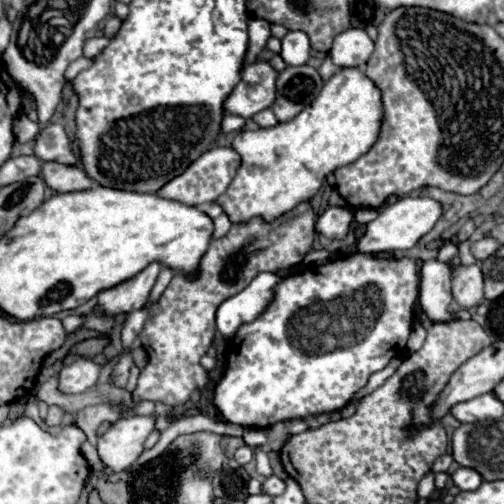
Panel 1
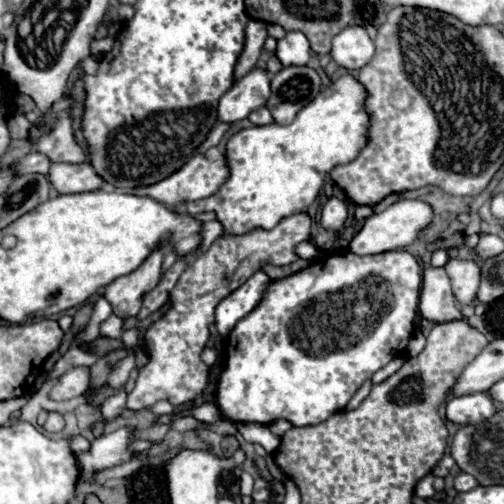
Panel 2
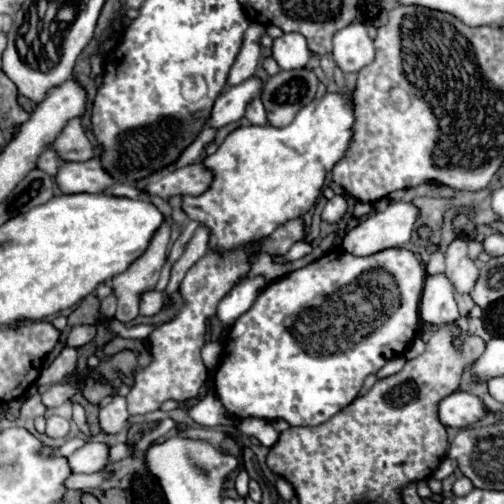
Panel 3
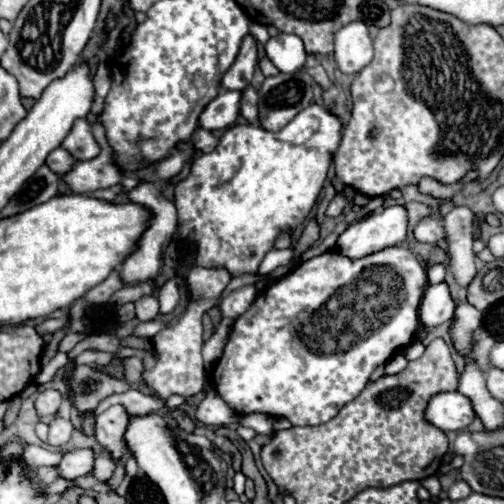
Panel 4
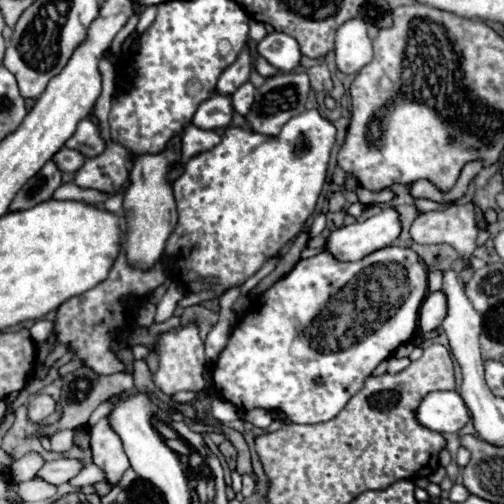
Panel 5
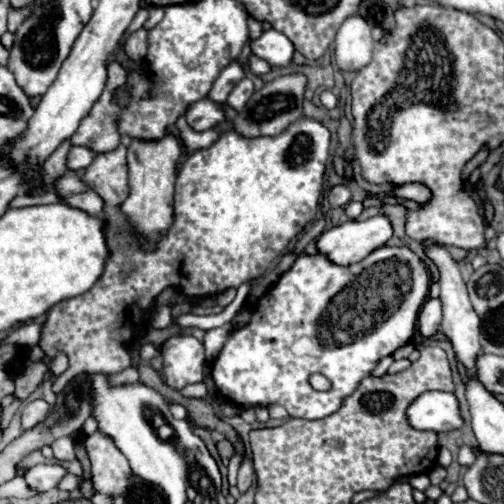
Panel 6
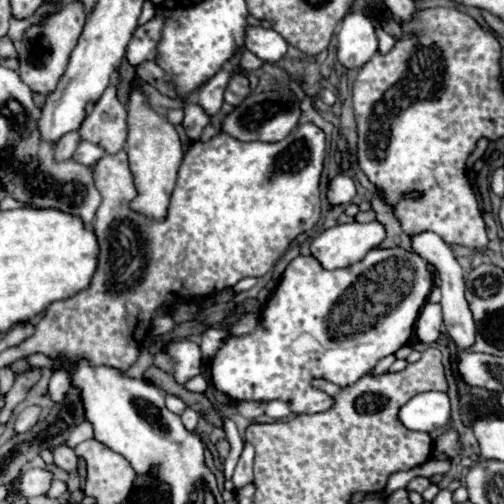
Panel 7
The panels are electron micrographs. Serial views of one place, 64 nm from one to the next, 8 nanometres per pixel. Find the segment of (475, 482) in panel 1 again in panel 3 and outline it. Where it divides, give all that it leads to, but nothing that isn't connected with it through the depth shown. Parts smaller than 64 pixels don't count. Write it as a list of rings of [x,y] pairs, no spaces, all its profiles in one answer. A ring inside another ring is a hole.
[[[462,476],[462,478],[458,478],[458,480],[454,482],[454,486],[452,486],[452,494],[454,494],[454,496],[466,496],[468,492],[472,492],[472,488],[474,488],[472,482],[470,482],[468,478]]]

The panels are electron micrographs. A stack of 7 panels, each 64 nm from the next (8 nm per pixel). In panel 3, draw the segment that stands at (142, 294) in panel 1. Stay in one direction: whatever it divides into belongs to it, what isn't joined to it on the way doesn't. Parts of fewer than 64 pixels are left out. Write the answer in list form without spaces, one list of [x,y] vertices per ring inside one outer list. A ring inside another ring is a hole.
[[[148,196],[148,200],[162,212],[164,216],[164,222],[162,226],[154,232],[148,248],[144,250],[144,254],[140,258],[136,258],[130,268],[118,276],[112,278],[112,288],[118,296],[118,310],[116,310],[116,320],[120,322],[130,322],[138,316],[138,300],[140,300],[140,294],[146,292],[146,290],[152,290],[160,278],[160,270],[166,262],[166,248],[168,248],[168,242],[170,242],[170,232],[172,232],[172,208],[166,200],[160,200],[160,196]]]

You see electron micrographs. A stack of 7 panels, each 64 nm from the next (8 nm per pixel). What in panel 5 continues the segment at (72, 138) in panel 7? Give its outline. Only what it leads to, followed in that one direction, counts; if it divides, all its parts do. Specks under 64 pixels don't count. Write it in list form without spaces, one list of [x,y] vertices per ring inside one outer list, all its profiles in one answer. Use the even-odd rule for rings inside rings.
[[[48,160],[40,168],[40,172],[24,184],[24,188],[14,198],[10,210],[26,210],[40,202],[46,202],[52,196],[52,192],[60,186],[60,182],[62,182],[62,170],[56,166],[56,162]]]

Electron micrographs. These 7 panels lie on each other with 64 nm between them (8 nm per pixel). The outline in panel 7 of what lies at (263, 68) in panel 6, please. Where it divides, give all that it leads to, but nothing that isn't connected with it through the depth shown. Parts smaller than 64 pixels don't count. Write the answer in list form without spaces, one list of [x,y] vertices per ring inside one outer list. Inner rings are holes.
[[[244,50],[244,52],[242,52],[242,58],[240,58],[240,66],[242,66],[244,70],[256,70],[256,68],[262,66],[262,60],[260,60],[256,54]]]

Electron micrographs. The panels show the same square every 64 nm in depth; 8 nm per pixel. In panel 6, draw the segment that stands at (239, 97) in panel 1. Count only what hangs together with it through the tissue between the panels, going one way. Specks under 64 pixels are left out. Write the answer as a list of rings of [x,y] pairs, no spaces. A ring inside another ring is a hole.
[[[208,98],[198,100],[186,108],[186,120],[192,130],[202,132],[214,128],[218,122],[224,120],[224,112],[220,104],[212,104]]]

